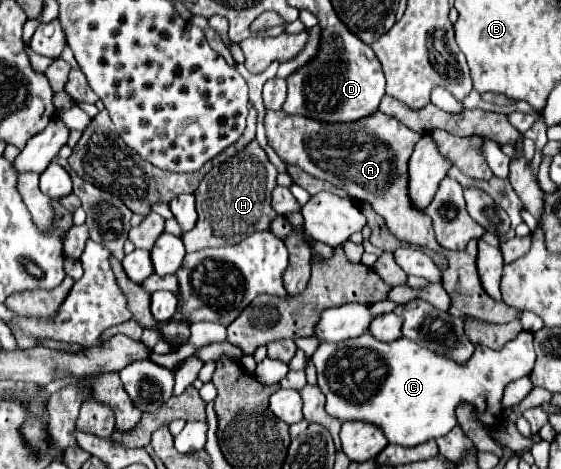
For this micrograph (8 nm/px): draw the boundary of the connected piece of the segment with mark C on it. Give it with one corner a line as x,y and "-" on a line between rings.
528,331
508,341
500,351
478,345
474,355
462,365
406,337
380,343
370,333
364,333
350,341
320,343
312,359
318,369
318,385
326,395
326,411
332,417
374,423
386,433
390,443
414,447
450,433
458,425
456,407
460,403
472,405
482,425
498,425
504,419
502,395
506,385
534,369
536,353

